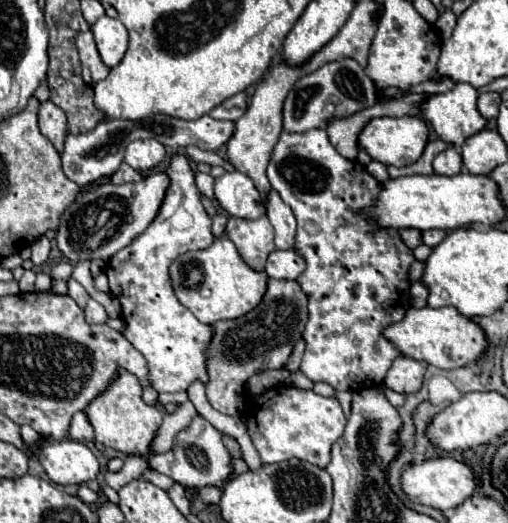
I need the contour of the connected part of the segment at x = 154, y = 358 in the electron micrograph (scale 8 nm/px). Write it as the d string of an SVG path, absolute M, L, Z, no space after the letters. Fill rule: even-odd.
M174 155L166 173L172 183L158 217L132 245L110 257L106 275L110 279L110 293L122 305L122 319L126 323L124 337L144 355L150 385L158 393L176 393L188 389L196 379L202 383L208 381L204 351L212 339L212 327L200 323L180 305L170 285L168 267L186 251L210 247L214 237L210 233L212 221L200 203L200 191L186 155Z

